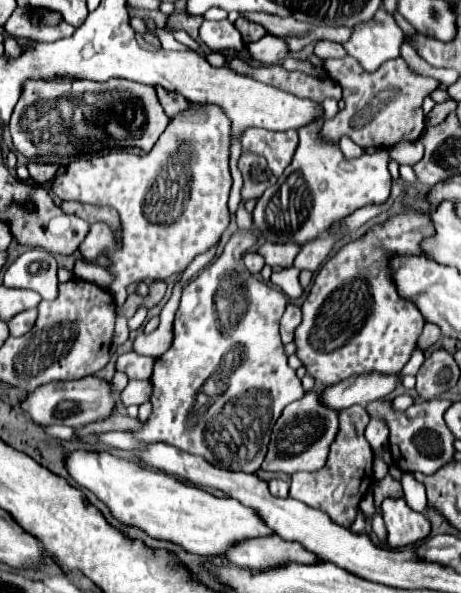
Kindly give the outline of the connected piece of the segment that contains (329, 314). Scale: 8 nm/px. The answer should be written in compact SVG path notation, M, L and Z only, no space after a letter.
M394 214L358 240L344 244L314 274L312 286L306 294L306 300L302 302L302 322L294 332L294 344L296 356L318 384L332 386L350 376L368 372L380 372L388 376L398 374L410 360L426 320L412 300L406 300L398 294L398 288L392 280L390 262L396 256L426 256L426 250L422 250L422 238L426 238L426 234L434 234L430 218L422 218L422 214Z

